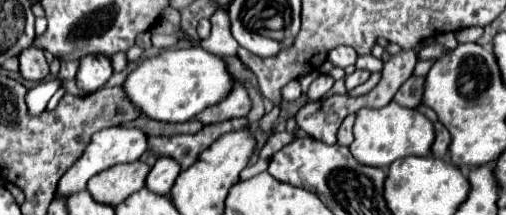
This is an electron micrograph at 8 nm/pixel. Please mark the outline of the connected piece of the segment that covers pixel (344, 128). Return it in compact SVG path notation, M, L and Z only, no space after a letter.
M347 115L345 121L341 123L339 133L337 133L337 143L339 145L351 145L351 141L353 141L353 133L351 133L353 121L355 121L355 115Z

